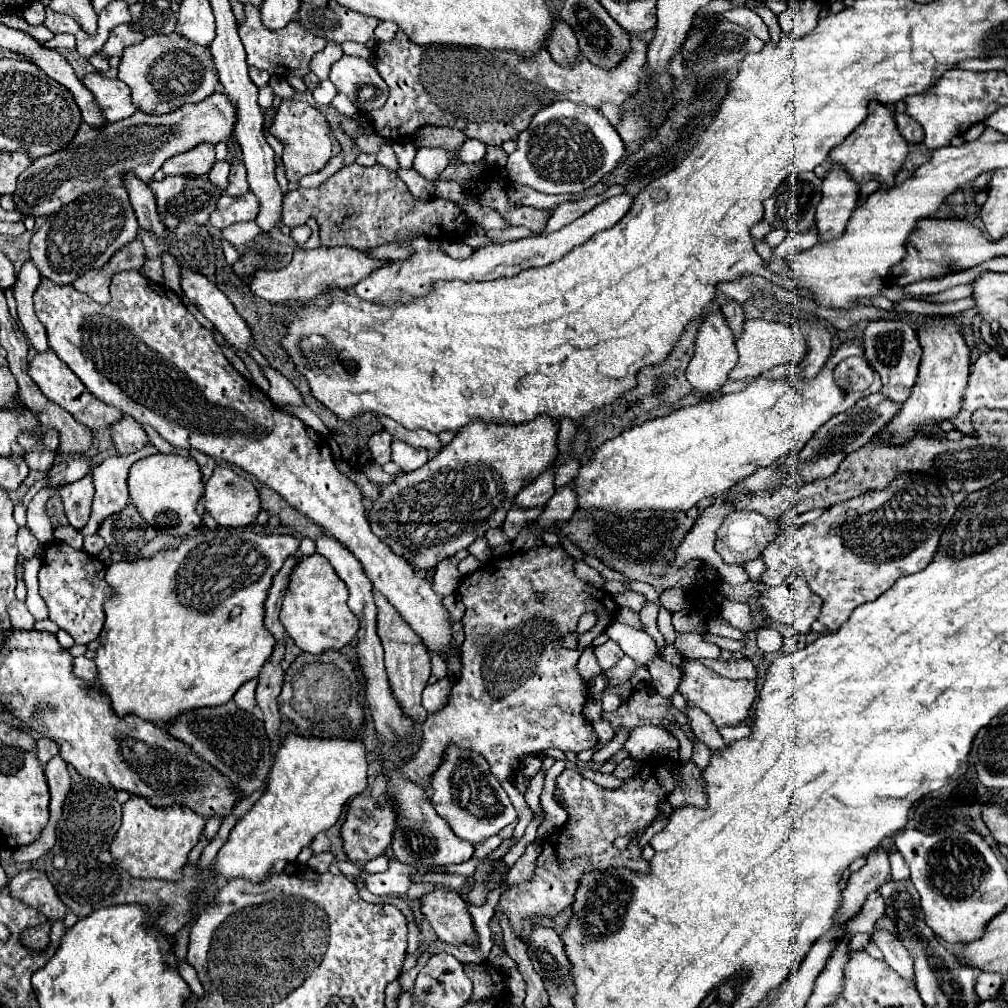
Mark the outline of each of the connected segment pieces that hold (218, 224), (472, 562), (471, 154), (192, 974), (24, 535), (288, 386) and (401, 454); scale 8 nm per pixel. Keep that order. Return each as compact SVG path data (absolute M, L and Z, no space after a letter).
M245 192L241 197L231 197L225 193L219 198L219 204L215 212L211 214L209 222L211 226L223 230L231 224L237 222L245 222L245 220L255 220L257 218L257 198L253 196L253 192Z
M467 556L465 560L459 562L459 572L461 572L461 576L467 576L467 574L473 574L479 566L481 566L479 558L475 558L475 556Z
M467 140L459 150L461 162L481 162L487 154L487 144L483 140Z
M179 962L179 974L181 974L181 978L189 984L189 988L193 990L193 994L197 996L197 998L203 998L203 986L201 986L201 982L199 982L199 978L197 978L197 972L195 972L195 968L189 964L189 962Z
M21 526L17 532L17 546L19 546L19 554L23 558L31 558L31 556L35 556L39 540L31 534L31 530L27 526Z
M265 366L261 368L263 376L267 378L269 382L269 398L275 402L275 404L303 404L297 388L285 378L281 376L277 370L273 370L271 366Z
M393 440L391 450L393 450L393 462L399 464L405 472L413 472L429 460L429 452L425 448L413 448L401 440Z

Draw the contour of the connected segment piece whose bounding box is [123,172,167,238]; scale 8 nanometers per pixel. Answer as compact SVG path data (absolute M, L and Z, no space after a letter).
M129 172L123 176L123 182L129 192L139 226L151 230L159 238L167 238L167 226L163 224L163 220L157 212L157 202L155 202L155 196L153 196L153 190L149 188L149 184L137 180L137 176L133 176Z

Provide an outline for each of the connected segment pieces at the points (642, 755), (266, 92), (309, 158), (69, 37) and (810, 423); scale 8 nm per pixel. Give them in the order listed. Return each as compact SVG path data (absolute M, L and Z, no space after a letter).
M639 726L631 730L629 740L625 742L625 750L633 758L645 760L661 750L679 750L679 742L661 726Z
M269 85L259 87L258 103L264 112L272 107L274 96L274 91Z
M299 100L281 102L275 122L271 126L271 134L285 142L283 164L285 164L289 182L299 182L305 174L313 174L313 172L321 170L333 156L337 156L341 152L341 144L333 136L331 126L325 120L325 116L307 102L299 102Z
M56 34L51 40L46 41L43 46L49 46L51 49L64 47L75 50L75 36L72 34Z
M845 342L841 344L835 352L831 352L829 356L829 362L825 362L825 368L821 368L821 372L813 378L813 380L799 380L795 382L795 376L787 376L787 378L779 378L779 380L767 380L767 378L757 378L753 380L745 390L741 392L735 392L735 394L723 394L723 396L717 396L713 400L701 400L699 404L695 406L689 406L689 408L679 408L675 412L671 412L669 416L665 418L653 418L653 420L647 420L643 422L641 426L633 426L625 432L621 432L617 438L613 440L607 440L603 442L595 454L591 456L589 464L581 466L579 468L579 474L575 476L575 484L577 484L577 494L579 494L579 508L583 510L591 510L591 508L607 508L609 512L615 512L615 514L631 514L635 510L689 510L693 508L699 500L703 498L709 498L709 496L721 496L725 492L729 492L737 482L745 480L747 476L751 476L757 468L765 468L769 464L775 464L783 454L791 454L791 452L799 452L813 436L815 432L825 424L829 422L833 416L849 410L859 398L863 396L869 396L873 392L863 392L863 394L857 394L857 392L843 392L835 380L833 380L833 368L847 356L863 356L863 348L861 344L855 344L855 342Z

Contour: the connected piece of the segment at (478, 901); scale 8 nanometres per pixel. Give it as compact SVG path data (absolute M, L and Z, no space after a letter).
M487 882L485 884L477 884L471 892L469 892L469 904L473 904L473 906L483 906L485 904L485 900L487 900Z

